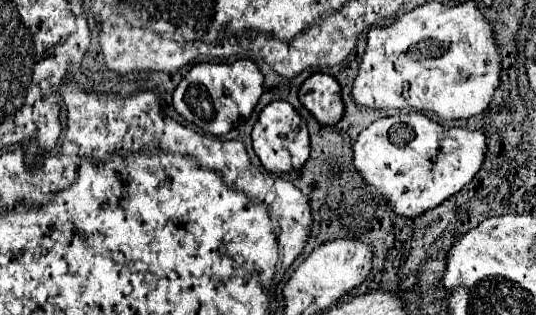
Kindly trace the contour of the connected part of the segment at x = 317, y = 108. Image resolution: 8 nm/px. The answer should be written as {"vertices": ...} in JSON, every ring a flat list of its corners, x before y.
{"vertices":[[315,73,305,79,299,99,321,125,335,125,343,117,341,85,329,73]]}

